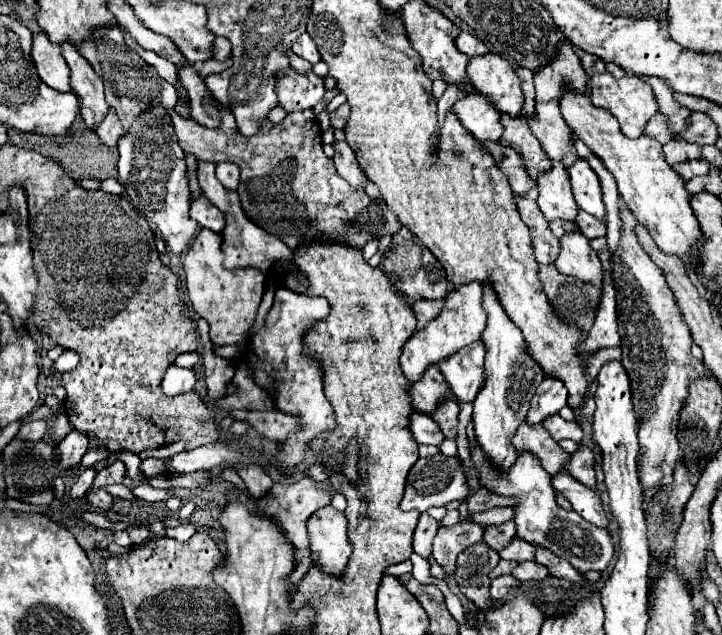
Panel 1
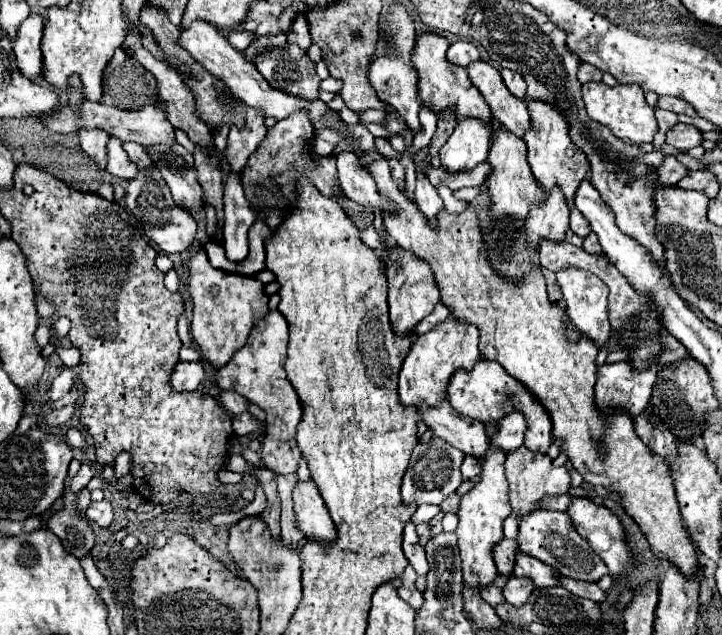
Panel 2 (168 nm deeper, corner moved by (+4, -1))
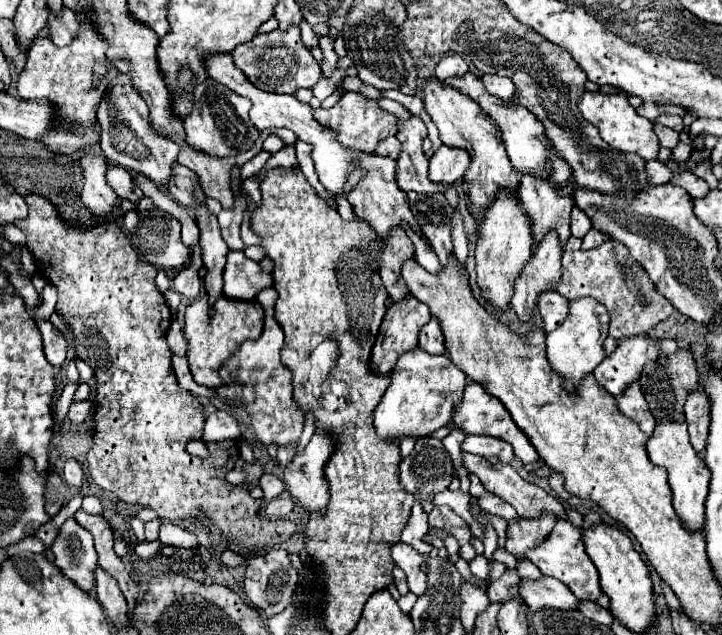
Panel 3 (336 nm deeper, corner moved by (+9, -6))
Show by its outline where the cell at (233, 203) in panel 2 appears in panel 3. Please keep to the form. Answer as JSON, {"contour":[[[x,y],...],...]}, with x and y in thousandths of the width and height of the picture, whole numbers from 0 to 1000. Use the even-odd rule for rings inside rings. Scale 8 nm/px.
{"contour":[[[317,395],[314,398],[314,417],[309,430],[309,461],[317,471],[337,471],[348,474],[353,465],[378,449],[375,430],[361,427],[359,414],[342,408],[334,395]]]}

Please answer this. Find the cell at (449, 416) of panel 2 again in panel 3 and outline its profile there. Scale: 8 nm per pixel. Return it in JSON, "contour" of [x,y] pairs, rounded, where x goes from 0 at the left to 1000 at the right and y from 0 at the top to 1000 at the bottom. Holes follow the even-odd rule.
{"contour":[[[644,710],[639,717],[641,717],[641,735],[647,735],[650,745],[658,745],[666,754],[666,761],[669,761],[669,767],[675,773],[680,773],[680,776],[691,780],[694,786],[699,786],[702,792],[708,792],[716,802],[719,811],[724,811],[724,814],[744,814],[749,805],[763,805],[771,814],[783,814],[783,802],[780,802],[780,795],[769,783],[763,783],[747,764],[727,757],[708,732],[699,732],[699,729],[677,729],[672,720],[655,717],[655,713],[644,713]]]}

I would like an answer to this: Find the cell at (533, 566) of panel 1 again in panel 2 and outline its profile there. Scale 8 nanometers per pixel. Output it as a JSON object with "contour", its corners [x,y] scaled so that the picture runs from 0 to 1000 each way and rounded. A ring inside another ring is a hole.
{"contour":[[[712,907],[712,910],[704,913],[704,920],[701,920],[701,926],[698,926],[698,942],[701,942],[701,948],[709,951],[709,954],[723,954],[723,951],[729,951],[729,945],[734,942],[737,929],[740,929],[740,926],[734,923],[734,917],[729,917],[729,910]]]}

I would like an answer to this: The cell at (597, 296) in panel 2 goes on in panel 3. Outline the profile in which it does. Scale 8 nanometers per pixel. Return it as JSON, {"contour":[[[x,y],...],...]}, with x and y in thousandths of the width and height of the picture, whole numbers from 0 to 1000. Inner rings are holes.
{"contour":[[[791,471],[788,474],[788,496],[771,515],[769,521],[758,524],[758,565],[763,578],[780,594],[780,609],[785,616],[794,616],[799,600],[810,591],[819,587],[835,565],[835,537],[843,528],[843,493],[827,471]]]}

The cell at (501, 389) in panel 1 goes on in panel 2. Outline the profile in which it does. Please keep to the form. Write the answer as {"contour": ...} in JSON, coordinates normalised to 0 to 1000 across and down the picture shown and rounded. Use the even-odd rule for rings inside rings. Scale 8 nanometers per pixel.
{"contour":[[[679,702],[679,715],[673,715],[673,728],[665,728],[668,731],[665,762],[659,762],[648,778],[643,778],[637,791],[637,806],[634,806],[637,828],[632,835],[632,844],[640,876],[640,907],[643,907],[643,923],[659,929],[679,923],[690,907],[681,882],[681,863],[698,847],[695,825],[706,809],[706,791],[701,791],[704,765],[698,746],[698,721],[701,715],[695,715],[695,709],[684,709],[684,702]]]}

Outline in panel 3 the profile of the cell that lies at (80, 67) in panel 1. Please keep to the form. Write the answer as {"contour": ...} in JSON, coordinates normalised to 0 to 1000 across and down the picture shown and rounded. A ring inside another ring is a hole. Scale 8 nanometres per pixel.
{"contour":[[[118,244],[112,247],[112,266],[118,279],[118,294],[112,301],[115,323],[132,339],[151,339],[162,323],[162,307],[145,285],[145,244]]]}

